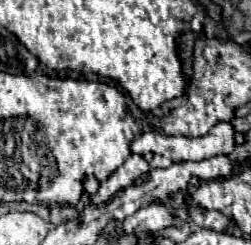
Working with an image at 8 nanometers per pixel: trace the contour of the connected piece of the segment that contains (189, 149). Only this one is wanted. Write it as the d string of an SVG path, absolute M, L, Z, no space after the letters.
M219 122L211 128L211 134L203 138L183 138L183 136L167 136L158 131L150 131L136 137L130 145L133 154L141 155L149 150L153 154L161 154L171 162L189 162L189 160L205 160L219 154L231 154L235 148L235 130L229 122Z

